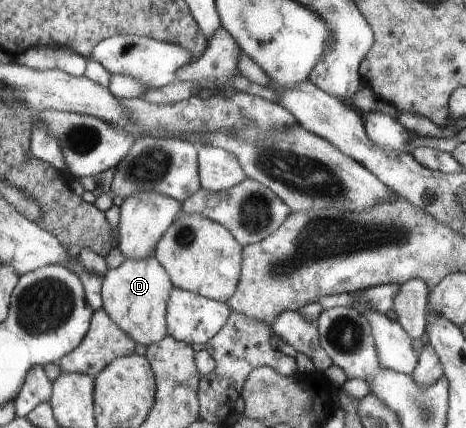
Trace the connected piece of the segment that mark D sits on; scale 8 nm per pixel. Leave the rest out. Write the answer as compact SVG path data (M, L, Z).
M150 255L147 258L128 258L103 275L101 296L103 307L122 329L136 342L146 346L160 342L167 335L169 295L174 289L172 277L165 267Z

